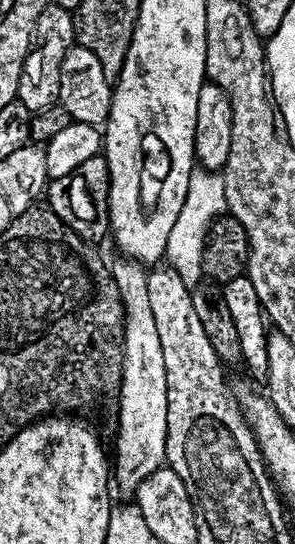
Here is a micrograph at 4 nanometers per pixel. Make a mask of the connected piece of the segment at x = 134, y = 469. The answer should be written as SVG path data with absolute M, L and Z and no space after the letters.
M130 291L122 302L124 308L124 338L122 341L122 381L116 392L118 399L118 441L116 443L116 459L112 461L112 479L124 494L133 496L143 480L156 473L166 463L166 438L168 437L168 377L164 369L164 349L160 349L160 333L156 333L156 317L152 317L152 305L148 299L142 299L142 291Z

